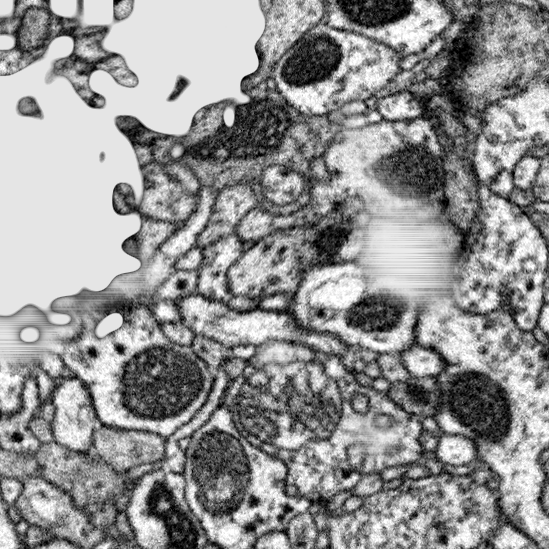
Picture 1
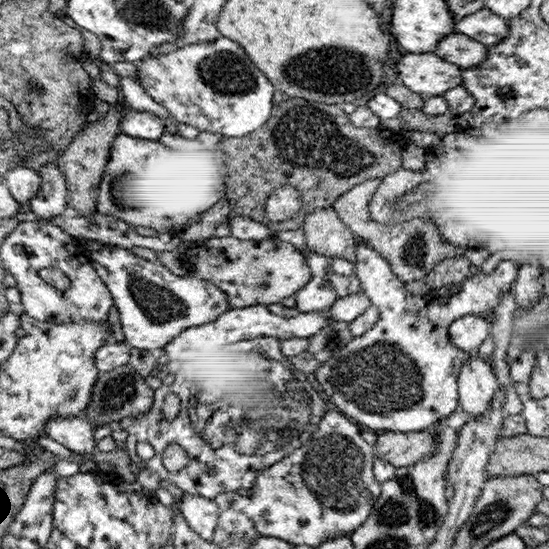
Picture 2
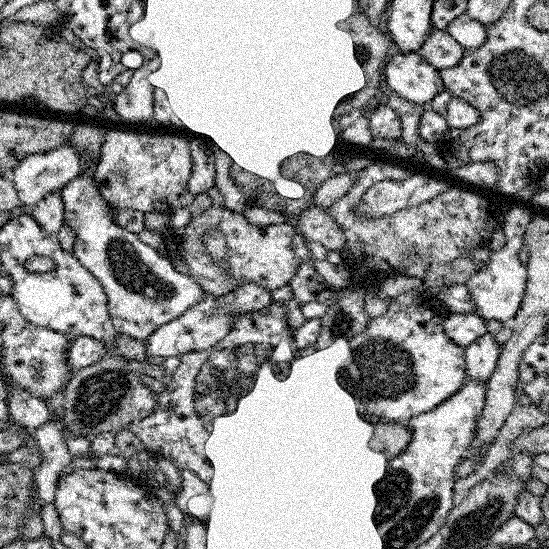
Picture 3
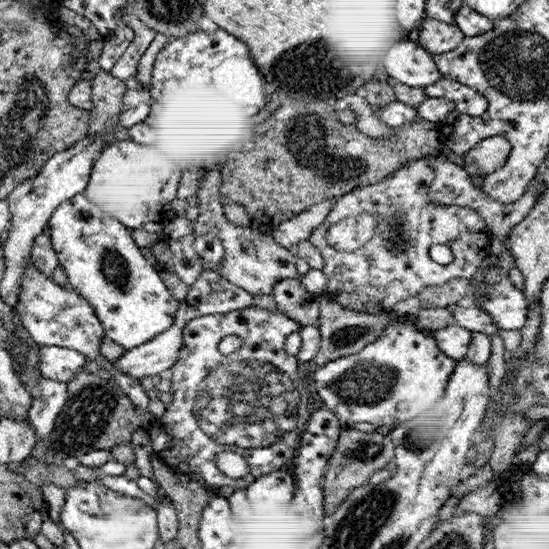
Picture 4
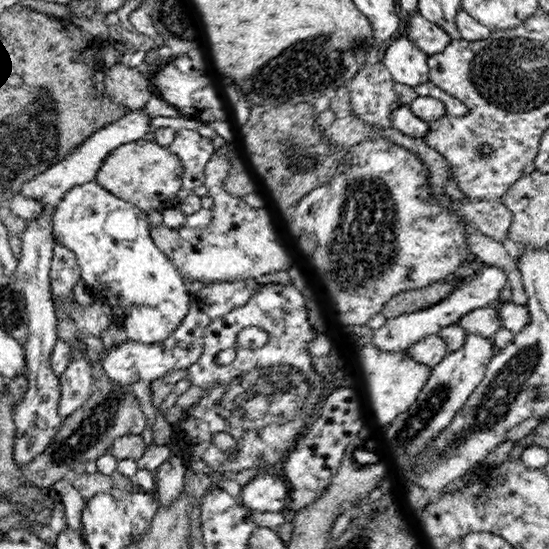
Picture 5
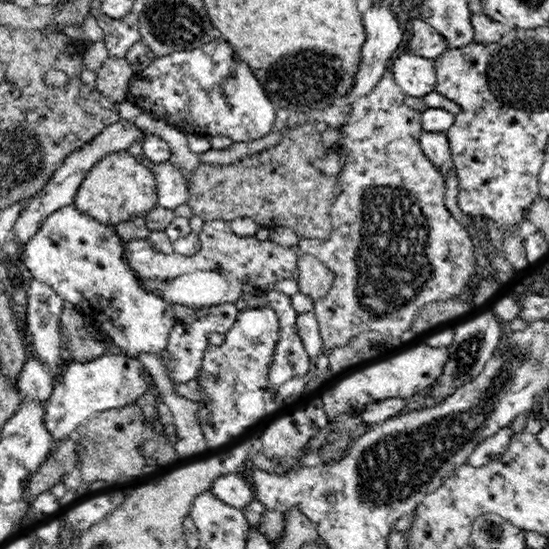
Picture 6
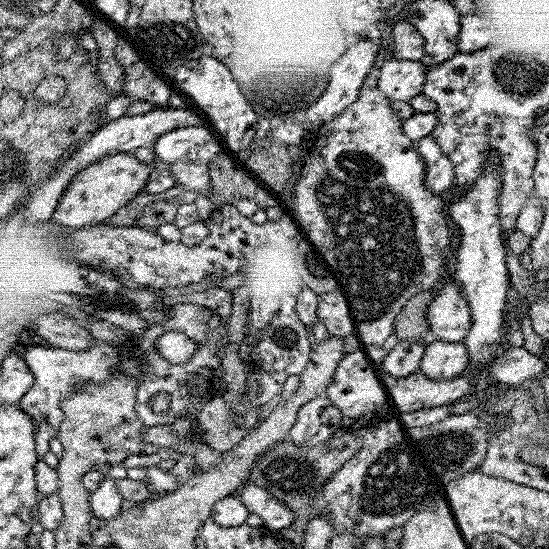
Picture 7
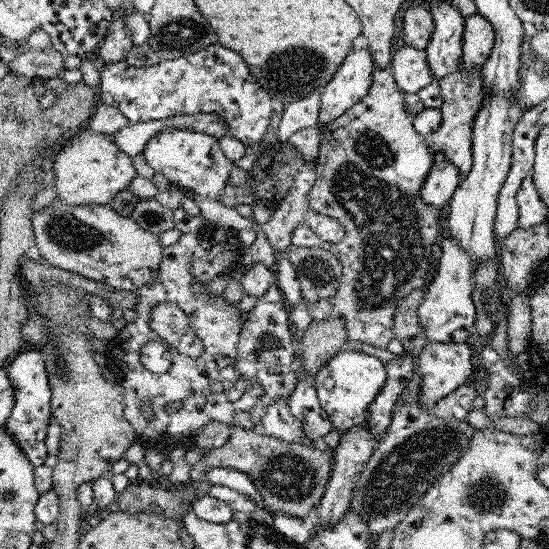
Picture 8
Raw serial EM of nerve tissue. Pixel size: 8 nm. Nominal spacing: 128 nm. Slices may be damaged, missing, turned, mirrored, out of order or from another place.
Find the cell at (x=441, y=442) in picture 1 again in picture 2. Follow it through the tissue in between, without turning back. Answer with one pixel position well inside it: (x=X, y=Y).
(x=75, y=433)

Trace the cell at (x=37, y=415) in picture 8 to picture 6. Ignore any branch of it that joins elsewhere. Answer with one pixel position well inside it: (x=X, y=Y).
(x=108, y=383)

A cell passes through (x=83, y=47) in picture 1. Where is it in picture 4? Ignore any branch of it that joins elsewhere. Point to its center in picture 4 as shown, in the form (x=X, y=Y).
(x=436, y=37)

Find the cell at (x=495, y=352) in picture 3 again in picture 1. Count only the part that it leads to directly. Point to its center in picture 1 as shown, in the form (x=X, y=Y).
(x=75, y=418)

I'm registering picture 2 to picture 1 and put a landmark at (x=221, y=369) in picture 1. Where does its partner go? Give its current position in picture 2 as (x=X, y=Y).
(x=318, y=364)

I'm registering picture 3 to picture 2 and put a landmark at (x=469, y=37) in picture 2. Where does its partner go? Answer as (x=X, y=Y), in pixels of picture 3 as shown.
(x=454, y=40)

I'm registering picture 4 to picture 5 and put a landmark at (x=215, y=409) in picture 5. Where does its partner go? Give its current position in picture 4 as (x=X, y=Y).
(x=203, y=414)

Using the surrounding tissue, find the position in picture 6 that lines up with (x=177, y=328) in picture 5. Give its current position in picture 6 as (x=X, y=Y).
(x=165, y=345)

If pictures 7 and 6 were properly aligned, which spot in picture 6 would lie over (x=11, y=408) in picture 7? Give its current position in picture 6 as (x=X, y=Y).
(x=19, y=427)

